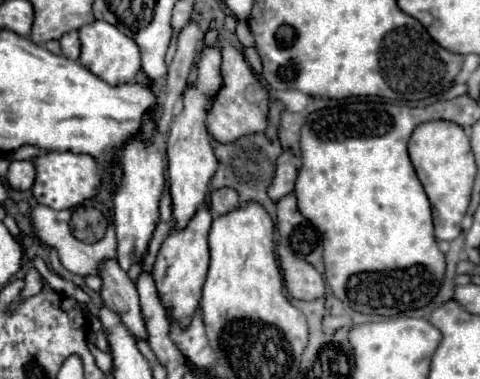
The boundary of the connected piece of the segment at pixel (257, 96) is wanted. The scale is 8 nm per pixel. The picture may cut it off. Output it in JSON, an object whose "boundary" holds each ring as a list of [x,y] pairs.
{"boundary":[[[230,44],[222,48],[222,78],[224,78],[224,86],[216,96],[206,118],[206,126],[212,138],[218,144],[232,144],[242,136],[264,132],[268,126],[268,106],[270,106],[268,92],[248,68],[244,56]]]}

